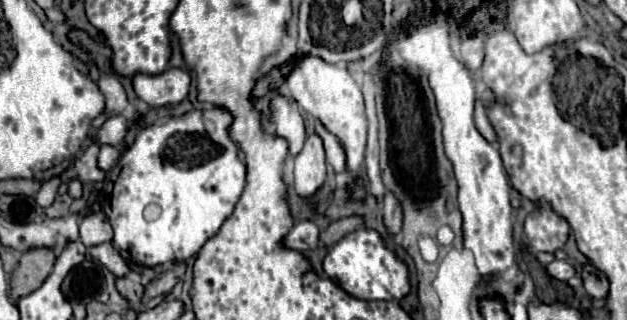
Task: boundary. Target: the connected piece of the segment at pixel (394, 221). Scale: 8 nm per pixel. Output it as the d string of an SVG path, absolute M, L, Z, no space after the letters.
M386 192L386 196L384 196L382 220L384 220L384 226L386 226L386 230L390 234L398 234L400 232L400 226L402 226L402 210L400 210L398 200L390 192Z

